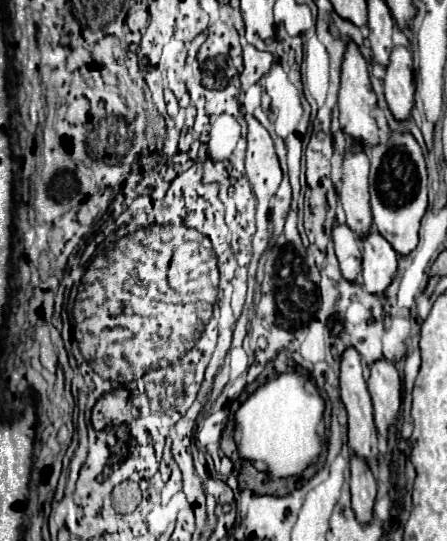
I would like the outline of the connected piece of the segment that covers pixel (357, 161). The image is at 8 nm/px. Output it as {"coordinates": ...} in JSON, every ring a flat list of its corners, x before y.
{"coordinates":[[352,141,352,147,342,159,342,181,340,203,346,211,346,225,360,237,366,239,372,231,372,209,368,195,368,157,364,149]]}

